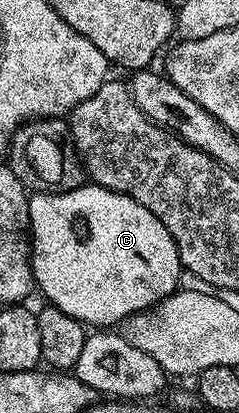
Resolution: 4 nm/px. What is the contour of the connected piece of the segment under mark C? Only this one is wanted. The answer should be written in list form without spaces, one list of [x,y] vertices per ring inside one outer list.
[[[92,183],[83,184],[78,189],[72,189],[66,193],[33,193],[29,199],[29,231],[31,234],[33,279],[36,288],[39,290],[39,293],[41,289],[42,295],[46,297],[44,300],[48,304],[54,305],[55,308],[67,315],[71,315],[86,327],[120,326],[126,317],[135,313],[142,313],[144,309],[152,309],[164,297],[169,297],[173,293],[178,292],[183,266],[179,259],[179,251],[177,250],[175,239],[171,239],[167,227],[163,227],[163,223],[159,223],[159,219],[155,215],[151,215],[151,211],[147,211],[147,207],[143,207],[143,203],[131,199],[125,193],[116,193],[110,189],[103,188],[101,185]]]

